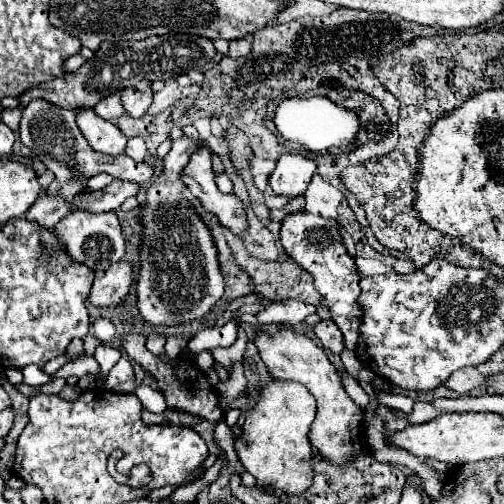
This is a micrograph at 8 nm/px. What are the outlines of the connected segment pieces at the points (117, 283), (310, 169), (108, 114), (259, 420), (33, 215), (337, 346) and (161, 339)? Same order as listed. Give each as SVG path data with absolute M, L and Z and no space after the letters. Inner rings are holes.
M126 261L112 263L104 271L102 277L94 279L90 303L94 307L116 307L116 305L124 303L132 283L134 283L132 265L126 263Z
M280 155L276 169L268 177L268 185L276 195L286 195L286 197L300 197L304 195L312 175L316 171L316 161L302 157L302 155Z
M110 95L108 99L100 101L96 107L94 107L94 113L100 117L100 119L106 119L106 121L116 121L122 113L124 113L124 107L118 99L118 95Z
M268 381L256 397L252 409L246 411L242 433L234 443L240 463L258 479L260 487L272 485L276 491L300 495L312 483L310 467L310 423L314 421L314 397L296 381Z
M42 191L42 199L38 199L30 211L26 211L26 219L38 223L44 229L52 229L62 217L70 215L70 207L66 207L68 199L50 199L46 191Z
M332 319L328 321L320 321L314 325L314 335L318 337L318 341L324 345L324 349L332 351L332 353L340 353L344 349L344 339L340 329L332 323Z
M148 335L146 349L148 349L152 355L162 355L164 343L166 343L166 337L164 337L164 335Z

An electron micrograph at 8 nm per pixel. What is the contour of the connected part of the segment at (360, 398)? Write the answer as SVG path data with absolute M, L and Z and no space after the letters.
M342 373L342 385L344 385L344 389L346 389L346 393L356 401L356 405L360 405L360 407L366 407L368 403L370 403L370 397L364 393L364 389L358 385L358 381L350 375L350 373Z

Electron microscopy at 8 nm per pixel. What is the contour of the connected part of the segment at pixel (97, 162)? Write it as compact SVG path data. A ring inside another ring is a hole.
M36 99L34 103L22 109L20 141L56 175L58 183L84 179L90 175L98 175L102 171L112 175L114 179L142 183L152 177L152 169L154 169L152 165L136 163L126 155L120 155L120 159L110 159L110 155L94 153L76 125L76 113L70 109L54 107L52 103L44 103L42 99Z

